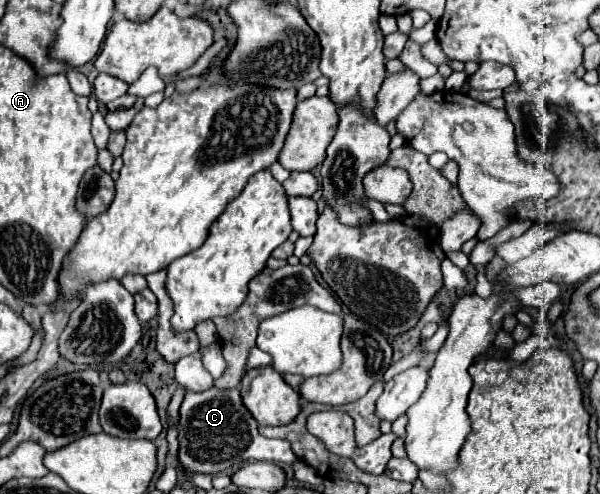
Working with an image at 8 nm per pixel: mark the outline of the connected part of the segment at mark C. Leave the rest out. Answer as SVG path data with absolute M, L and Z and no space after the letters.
M216 390L194 394L186 392L180 408L180 462L186 472L224 472L246 460L264 460L276 464L292 464L296 460L286 440L270 440L258 434L258 422L242 404L238 390Z

